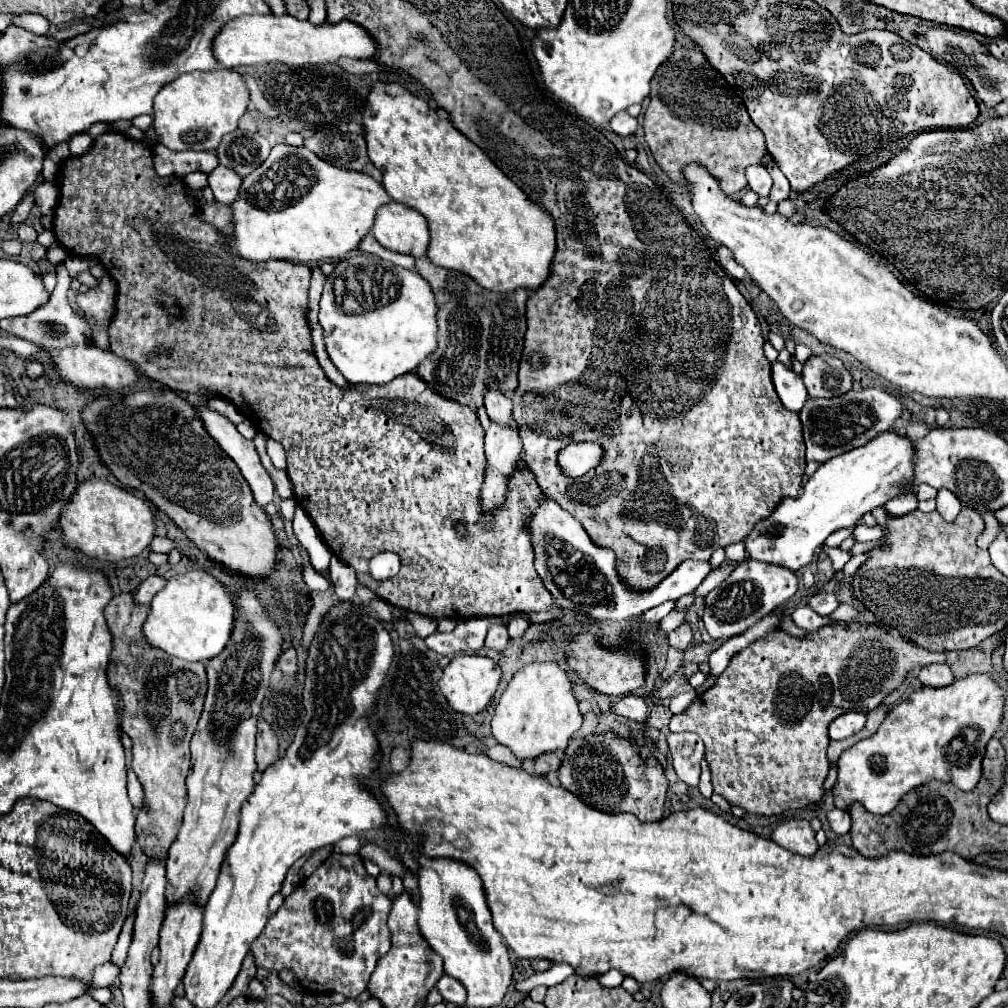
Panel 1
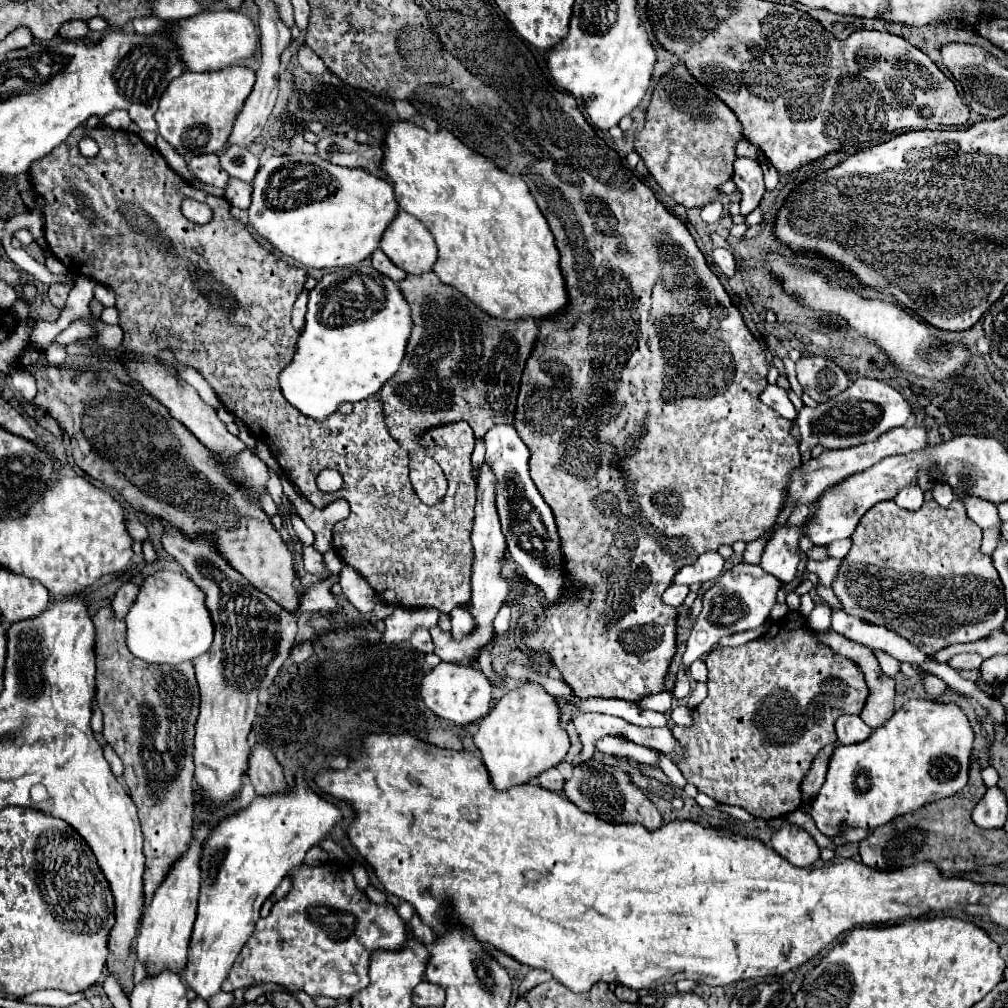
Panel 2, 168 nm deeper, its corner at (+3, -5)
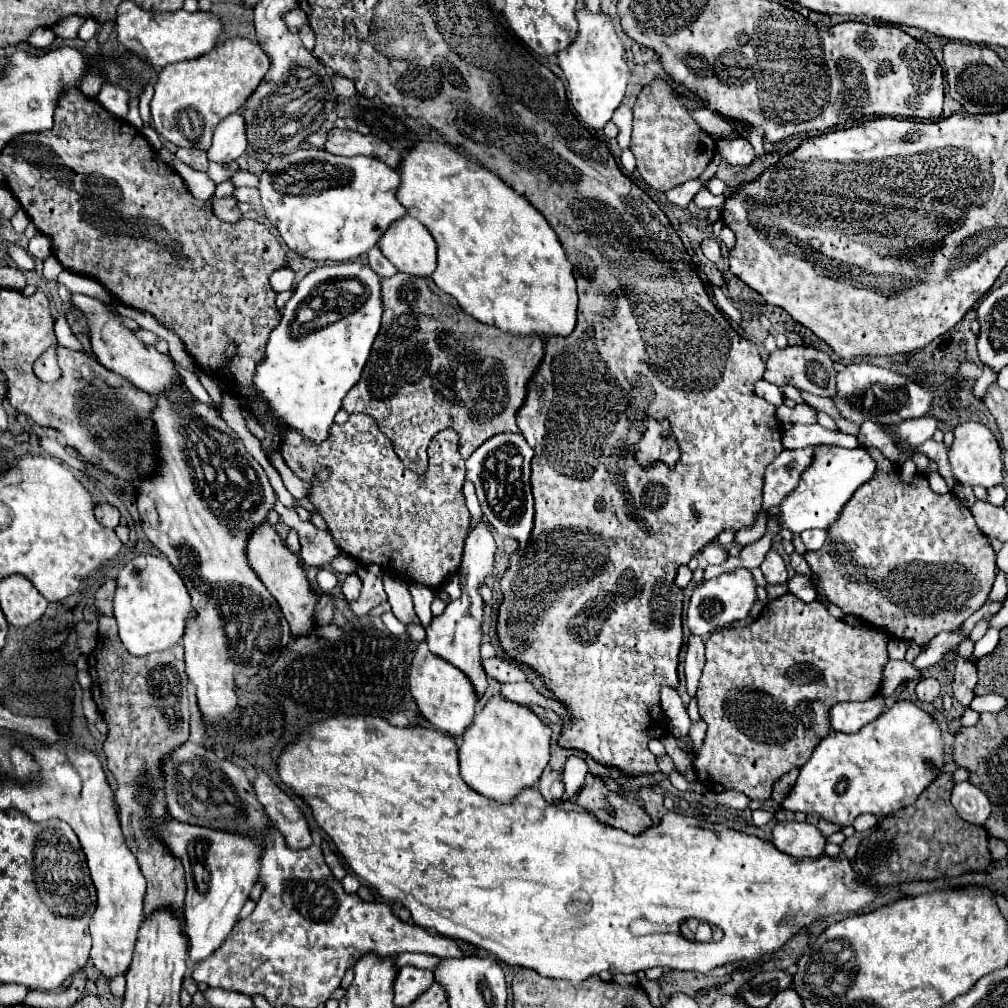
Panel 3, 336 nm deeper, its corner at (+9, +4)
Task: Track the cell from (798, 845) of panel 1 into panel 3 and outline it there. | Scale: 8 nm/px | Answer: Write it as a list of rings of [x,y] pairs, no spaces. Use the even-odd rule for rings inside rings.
[[[777,821],[771,835],[773,845],[795,859],[823,855],[823,847],[827,841],[813,825],[797,821]]]

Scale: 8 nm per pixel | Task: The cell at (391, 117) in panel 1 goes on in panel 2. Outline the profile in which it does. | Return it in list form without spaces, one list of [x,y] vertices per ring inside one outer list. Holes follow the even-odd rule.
[[[395,122],[385,136],[385,156],[381,168],[395,186],[395,200],[399,208],[421,220],[435,236],[439,258],[433,272],[443,284],[453,286],[485,314],[503,320],[519,318],[551,318],[563,314],[567,308],[567,288],[559,268],[559,252],[553,244],[553,234],[533,200],[527,184],[499,170],[491,160],[467,148],[459,138],[447,130],[429,134],[411,122]]]

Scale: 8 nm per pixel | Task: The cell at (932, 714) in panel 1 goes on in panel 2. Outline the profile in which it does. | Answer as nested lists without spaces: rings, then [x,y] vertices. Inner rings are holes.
[[[909,700],[901,710],[897,710],[881,728],[873,730],[873,734],[863,740],[863,742],[857,742],[857,744],[839,744],[835,748],[835,752],[831,754],[829,758],[829,766],[827,766],[827,776],[825,776],[825,782],[819,790],[819,794],[815,796],[815,800],[811,802],[811,808],[809,808],[809,814],[815,822],[815,826],[819,828],[821,834],[829,836],[829,838],[835,838],[843,832],[843,826],[849,826],[849,828],[879,828],[887,822],[891,822],[893,818],[897,816],[903,816],[903,814],[909,814],[909,812],[915,812],[917,808],[929,804],[929,802],[935,802],[935,800],[941,800],[941,798],[947,798],[955,792],[959,792],[965,784],[967,784],[967,772],[969,772],[969,754],[971,754],[971,748],[973,748],[973,730],[969,726],[969,720],[967,716],[959,710],[957,704],[943,704],[943,702],[933,702],[933,700]]]

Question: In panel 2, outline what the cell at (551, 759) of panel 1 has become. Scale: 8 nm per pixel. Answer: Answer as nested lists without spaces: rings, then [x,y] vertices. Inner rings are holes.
[[[551,768],[547,772],[543,772],[539,778],[537,778],[537,784],[545,790],[551,790],[551,792],[563,792],[563,786],[565,786],[565,778],[563,774],[557,770],[557,768]]]

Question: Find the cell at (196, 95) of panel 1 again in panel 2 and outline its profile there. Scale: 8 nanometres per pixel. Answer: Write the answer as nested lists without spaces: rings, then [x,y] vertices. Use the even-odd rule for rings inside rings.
[[[227,66],[217,72],[191,74],[173,78],[161,96],[155,114],[159,134],[181,154],[209,154],[227,146],[227,136],[239,110],[255,84],[255,70],[249,66]],[[209,96],[209,98],[207,98]]]

